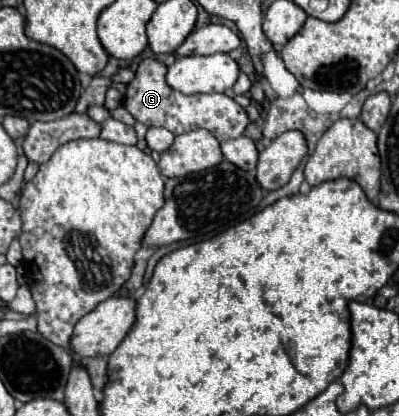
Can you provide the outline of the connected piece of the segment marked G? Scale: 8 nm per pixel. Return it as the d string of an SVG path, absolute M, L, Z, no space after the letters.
M140 60L134 80L128 84L128 90L124 94L124 108L136 118L136 122L142 122L146 126L162 126L170 130L172 134L184 134L190 130L204 128L214 134L218 142L226 142L232 138L242 136L244 128L248 126L248 116L244 108L240 108L230 96L226 94L192 94L186 96L182 92L172 90L166 84L166 64L156 60Z

